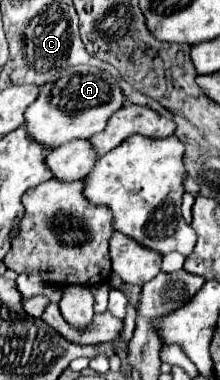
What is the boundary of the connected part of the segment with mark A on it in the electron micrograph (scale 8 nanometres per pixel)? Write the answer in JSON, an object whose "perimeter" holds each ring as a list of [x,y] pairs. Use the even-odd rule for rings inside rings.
{"perimeter":[[[76,65],[60,71],[58,79],[40,87],[38,99],[26,109],[28,137],[46,149],[56,149],[74,139],[90,139],[106,127],[108,117],[124,105],[124,95],[108,71],[92,65]]]}

